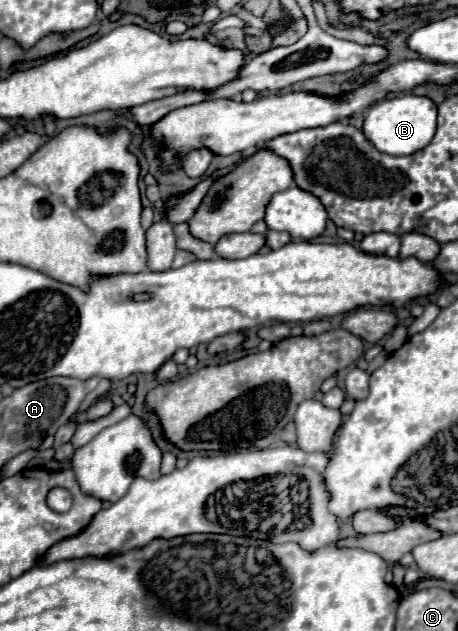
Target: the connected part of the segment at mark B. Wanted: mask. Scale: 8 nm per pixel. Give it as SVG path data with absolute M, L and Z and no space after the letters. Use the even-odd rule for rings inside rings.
M412 94L382 100L366 112L362 130L366 138L384 154L392 154L392 156L414 154L416 150L428 146L428 142L436 134L436 104L430 98L412 96Z

